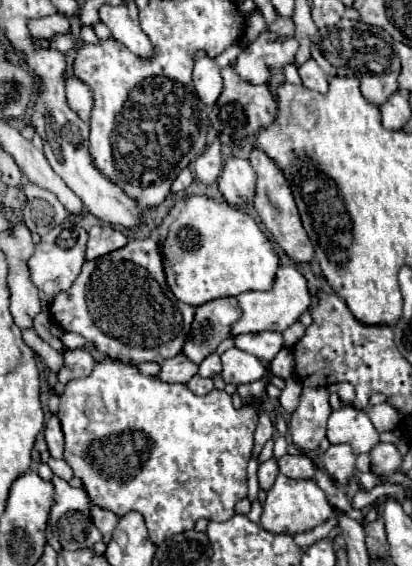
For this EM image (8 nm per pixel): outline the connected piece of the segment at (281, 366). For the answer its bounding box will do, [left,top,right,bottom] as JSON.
[270,349,294,379]

